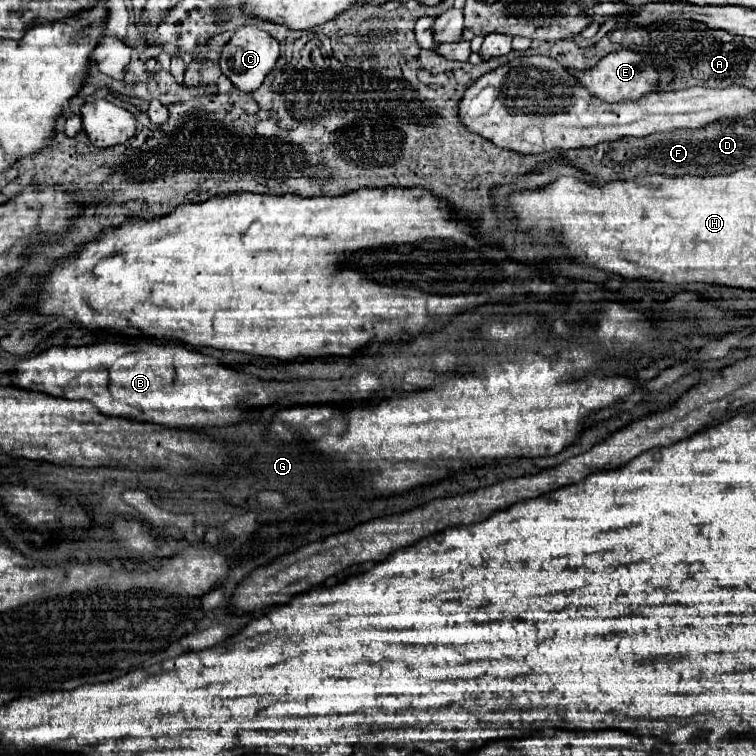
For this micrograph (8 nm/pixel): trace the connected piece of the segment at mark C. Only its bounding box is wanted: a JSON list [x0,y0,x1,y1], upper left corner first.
[220,26,280,92]

